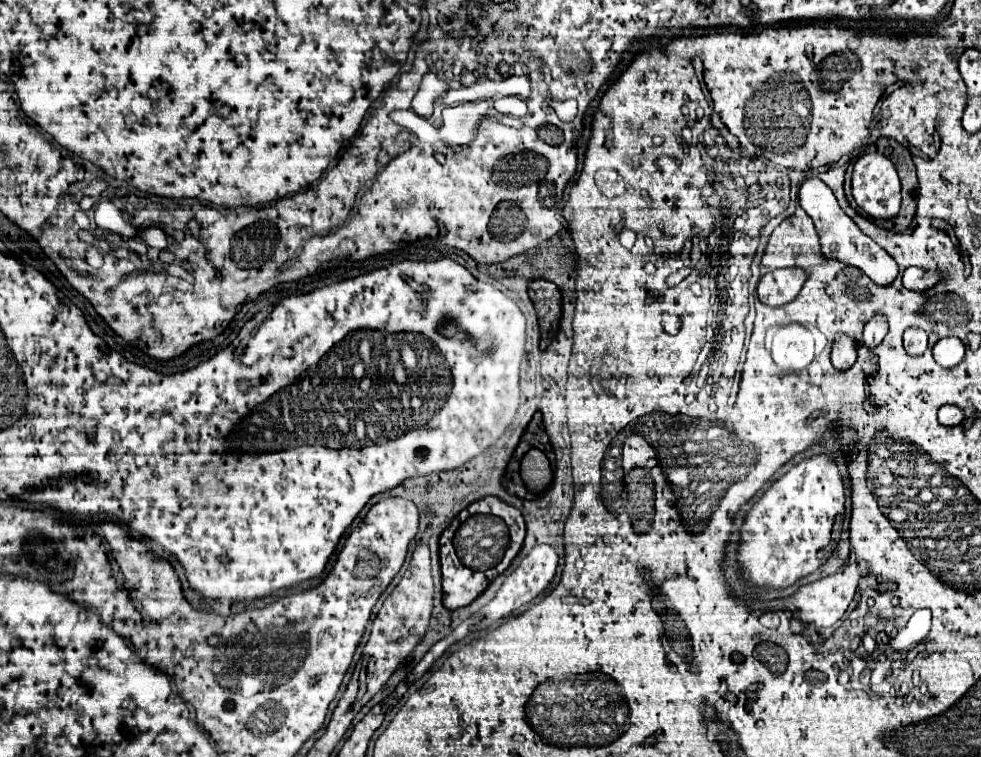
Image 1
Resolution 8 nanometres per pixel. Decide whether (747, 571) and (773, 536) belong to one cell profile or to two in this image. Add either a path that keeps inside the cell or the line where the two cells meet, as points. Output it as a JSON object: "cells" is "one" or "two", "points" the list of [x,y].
{"cells":"one","points":[[760,552]]}

